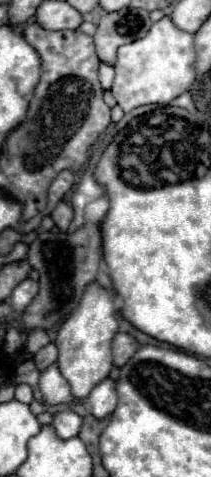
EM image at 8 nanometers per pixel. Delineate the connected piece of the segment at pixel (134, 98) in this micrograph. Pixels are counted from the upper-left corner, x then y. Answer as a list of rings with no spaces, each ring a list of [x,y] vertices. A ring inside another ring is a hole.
[[[163,16],[159,22],[155,22],[151,26],[151,30],[143,38],[119,48],[119,58],[115,64],[115,82],[113,82],[111,92],[117,98],[117,104],[123,108],[123,112],[131,112],[133,108],[143,106],[143,104],[167,106],[171,100],[175,100],[177,96],[181,96],[183,92],[189,90],[189,86],[195,82],[195,44],[193,44],[193,38],[195,36],[191,32],[179,30],[169,16]]]

